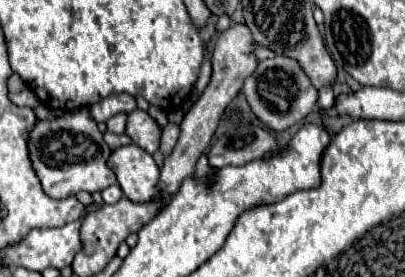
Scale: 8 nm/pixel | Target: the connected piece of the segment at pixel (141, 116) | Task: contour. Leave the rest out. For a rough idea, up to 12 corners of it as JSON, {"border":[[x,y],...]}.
{"border":[[130,112],[126,136],[154,154],[162,126],[148,112]]}

